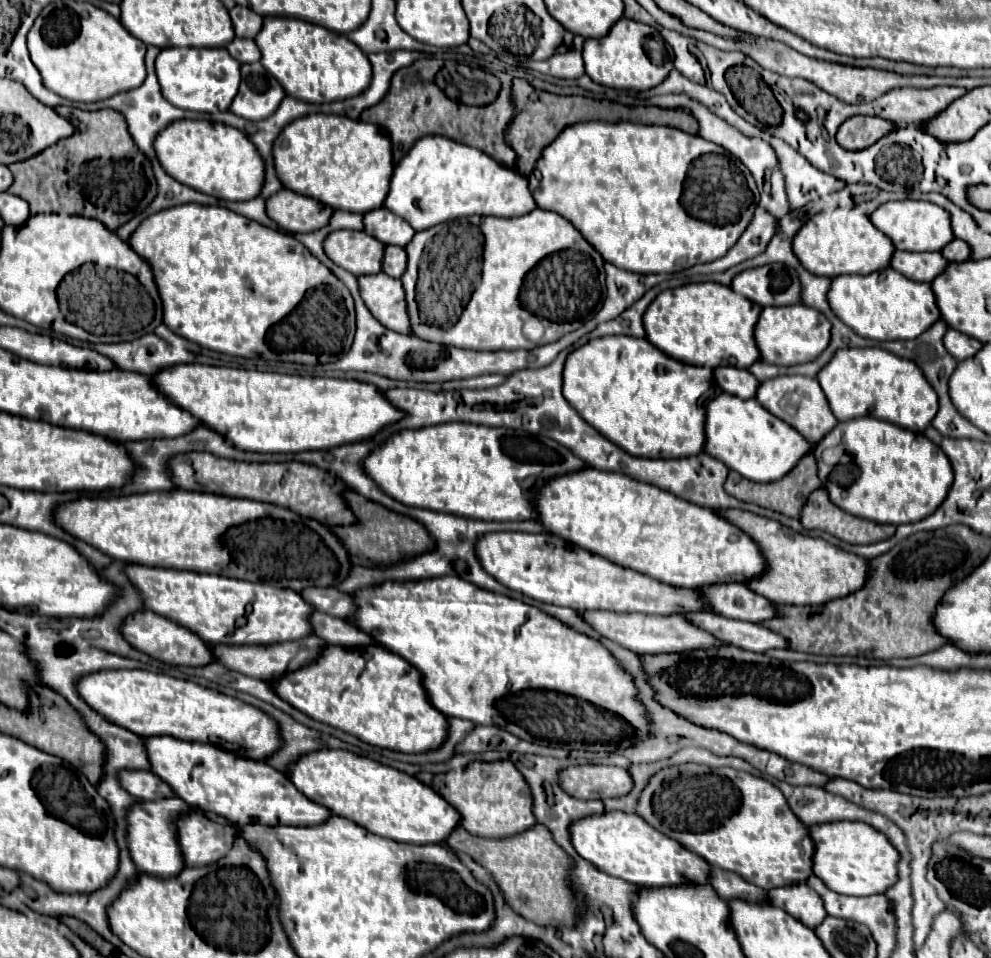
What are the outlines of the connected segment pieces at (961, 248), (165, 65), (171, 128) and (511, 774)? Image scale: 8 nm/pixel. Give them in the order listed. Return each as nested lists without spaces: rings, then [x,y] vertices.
[[[954,239],[954,241],[950,241],[940,253],[942,253],[948,261],[966,261],[970,249],[968,249],[968,243],[964,243],[964,241],[960,241],[960,239]]]
[[[168,47],[156,57],[156,75],[166,101],[198,113],[228,111],[240,85],[240,63],[226,49]]]
[[[180,119],[162,129],[154,139],[162,169],[176,181],[224,201],[258,197],[264,183],[264,161],[242,131],[210,121]]]
[[[472,761],[468,763],[468,767],[464,771],[448,771],[448,773],[440,773],[440,775],[432,775],[430,785],[434,787],[436,793],[440,793],[450,805],[454,805],[454,809],[460,813],[460,825],[472,833],[472,835],[484,835],[490,839],[502,839],[508,835],[514,835],[516,831],[522,833],[524,827],[532,827],[536,823],[534,815],[532,815],[532,797],[530,797],[530,789],[524,781],[524,777],[520,775],[520,771],[514,767],[512,761]]]

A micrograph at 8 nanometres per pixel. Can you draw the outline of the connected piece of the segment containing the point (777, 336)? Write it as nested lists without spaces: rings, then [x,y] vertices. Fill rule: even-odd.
[[[786,305],[786,307],[764,307],[754,329],[756,345],[760,351],[760,361],[772,365],[798,365],[816,359],[830,341],[830,321],[816,309],[806,305]]]

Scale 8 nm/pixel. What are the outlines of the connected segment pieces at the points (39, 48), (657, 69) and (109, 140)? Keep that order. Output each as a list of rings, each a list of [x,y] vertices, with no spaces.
[[[50,3],[28,33],[28,51],[42,75],[42,83],[70,101],[102,101],[116,93],[140,87],[146,77],[146,45],[130,35],[118,19],[92,3]]]
[[[622,17],[606,37],[584,41],[584,67],[586,75],[600,85],[628,91],[648,91],[660,85],[674,69],[674,51],[654,27]]]
[[[62,109],[62,115],[72,121],[74,133],[26,161],[8,165],[14,175],[14,183],[8,193],[28,201],[30,215],[40,213],[40,201],[44,201],[46,193],[48,209],[98,219],[110,231],[116,231],[120,225],[124,225],[124,221],[138,215],[156,195],[152,167],[148,159],[136,149],[124,125],[124,117],[120,117],[120,113],[114,109],[102,109],[96,113]]]

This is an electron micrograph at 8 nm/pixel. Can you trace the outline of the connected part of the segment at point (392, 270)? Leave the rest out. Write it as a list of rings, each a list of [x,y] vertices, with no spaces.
[[[386,245],[384,259],[382,259],[382,271],[386,275],[398,279],[400,273],[404,273],[404,265],[406,265],[406,251],[396,245]]]

